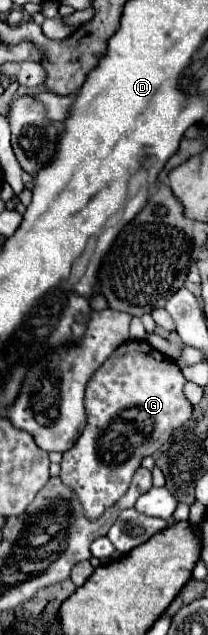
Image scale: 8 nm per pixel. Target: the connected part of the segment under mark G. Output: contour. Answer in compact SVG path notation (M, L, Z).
M126 341L124 345L120 345L88 381L84 397L88 417L86 429L82 431L74 447L62 453L60 479L76 491L90 519L98 519L108 507L112 507L128 491L132 475L140 467L140 461L158 451L174 429L190 421L192 405L184 397L184 383L186 379L178 365L166 355L152 349L146 341Z

